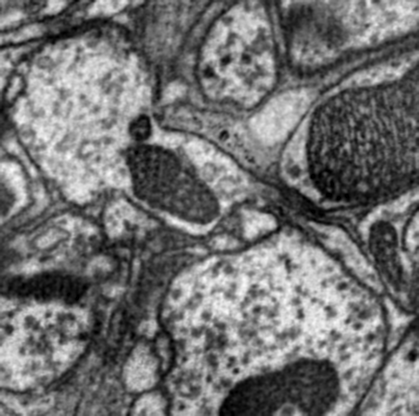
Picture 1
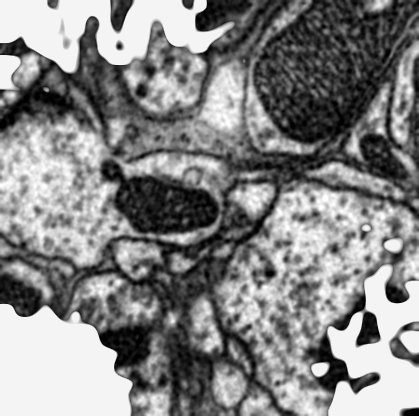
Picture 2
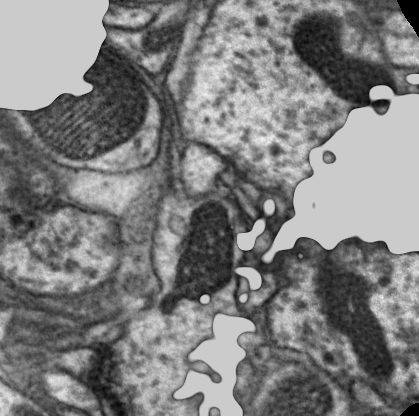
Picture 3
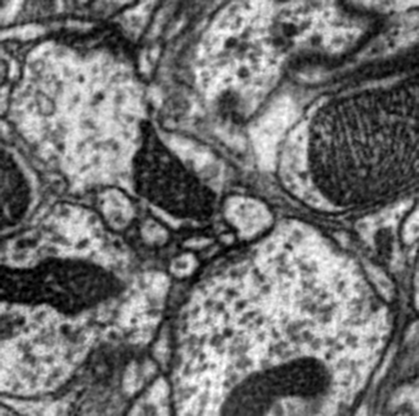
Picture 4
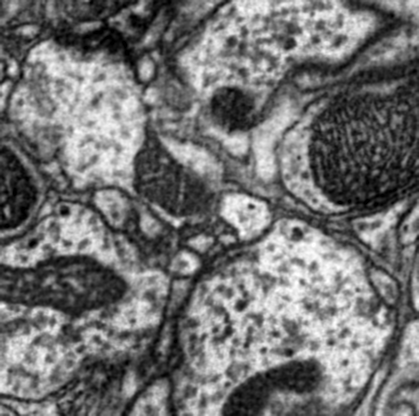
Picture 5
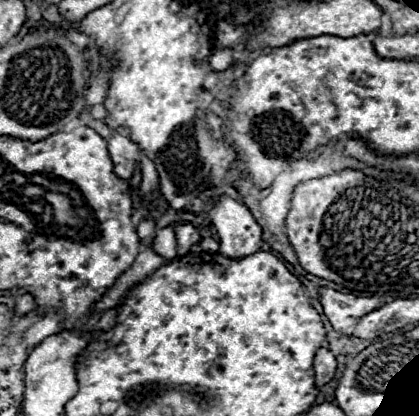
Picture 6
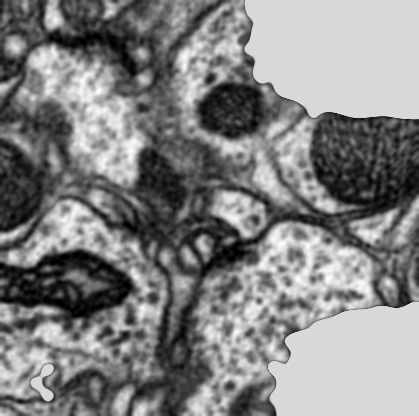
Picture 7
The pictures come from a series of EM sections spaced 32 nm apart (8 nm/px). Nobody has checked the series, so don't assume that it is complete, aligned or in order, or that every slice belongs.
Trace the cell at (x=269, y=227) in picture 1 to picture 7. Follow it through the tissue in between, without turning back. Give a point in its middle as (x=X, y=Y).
(x=243, y=212)

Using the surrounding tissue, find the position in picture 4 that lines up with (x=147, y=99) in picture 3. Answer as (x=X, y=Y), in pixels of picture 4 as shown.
(x=335, y=203)

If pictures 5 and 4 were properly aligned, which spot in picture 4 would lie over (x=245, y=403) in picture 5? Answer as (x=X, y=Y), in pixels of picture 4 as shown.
(x=245, y=403)

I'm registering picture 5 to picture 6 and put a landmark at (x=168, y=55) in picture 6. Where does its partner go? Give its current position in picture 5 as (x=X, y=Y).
(x=98, y=96)

